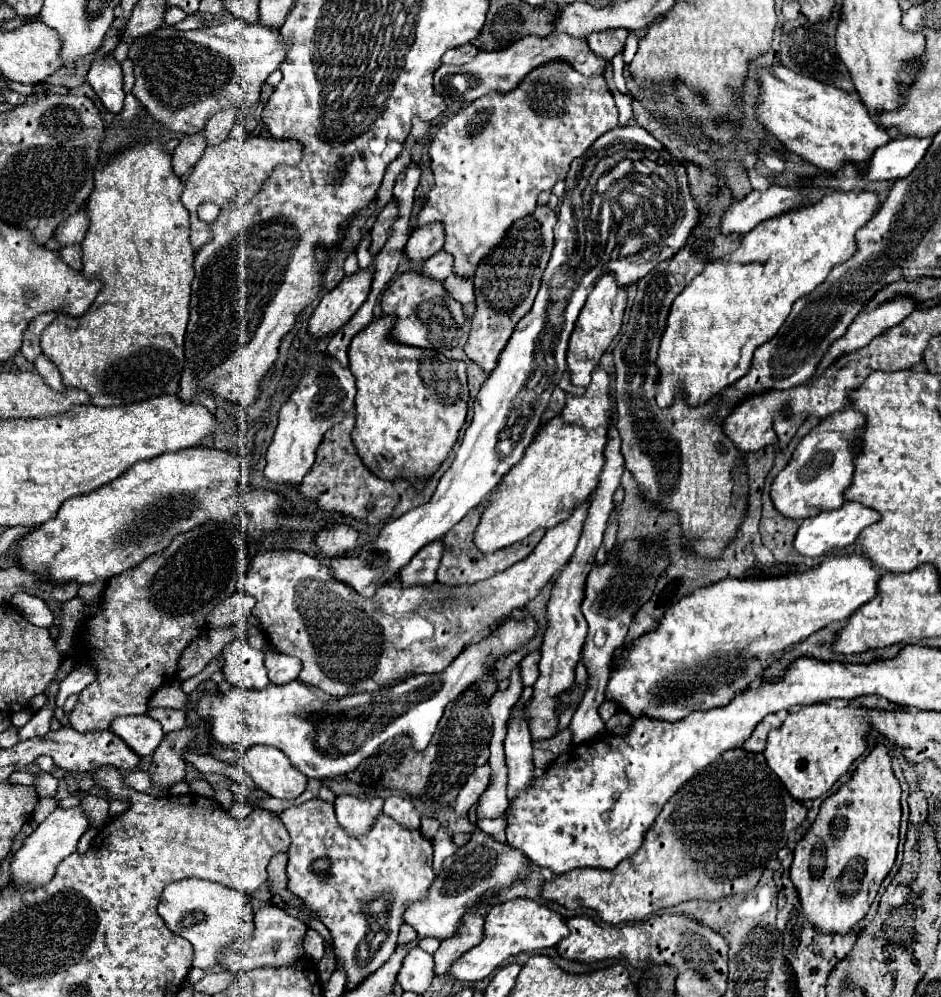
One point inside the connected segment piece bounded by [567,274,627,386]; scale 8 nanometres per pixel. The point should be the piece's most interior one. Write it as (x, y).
(600, 321)

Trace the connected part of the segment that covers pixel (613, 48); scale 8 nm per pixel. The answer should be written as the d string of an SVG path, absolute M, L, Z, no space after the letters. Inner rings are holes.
M607 30L607 32L595 32L591 34L587 40L589 40L589 46L591 50L605 58L605 60L613 60L615 54L623 52L625 48L625 40L627 40L629 32L627 30Z

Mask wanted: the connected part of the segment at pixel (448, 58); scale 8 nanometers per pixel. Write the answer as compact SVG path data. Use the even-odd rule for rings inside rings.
M464 44L463 46L457 46L453 50L449 50L445 56L443 56L443 64L455 64L455 66L463 66L467 64L467 60L471 60L479 50L473 46L473 44Z

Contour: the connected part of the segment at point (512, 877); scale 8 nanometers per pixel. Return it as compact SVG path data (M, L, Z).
M477 830L473 832L469 844L461 846L453 856L445 858L441 872L435 876L429 888L429 894L423 900L411 904L411 908L407 908L407 912L403 914L403 922L417 932L419 940L423 938L445 940L457 932L463 914L467 912L467 908L473 908L483 898L485 890L495 892L503 886L509 888L519 878L523 878L529 868L531 864L527 862L523 852L511 848L509 844L497 842L485 832Z

